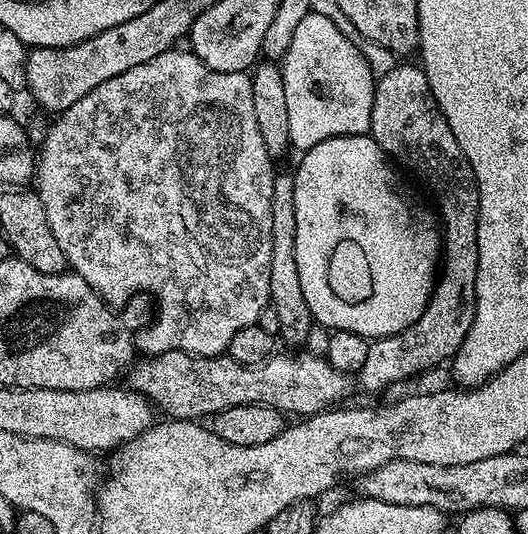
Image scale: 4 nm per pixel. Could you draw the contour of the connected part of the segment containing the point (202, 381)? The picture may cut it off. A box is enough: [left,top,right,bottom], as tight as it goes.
[129,351,349,421]

